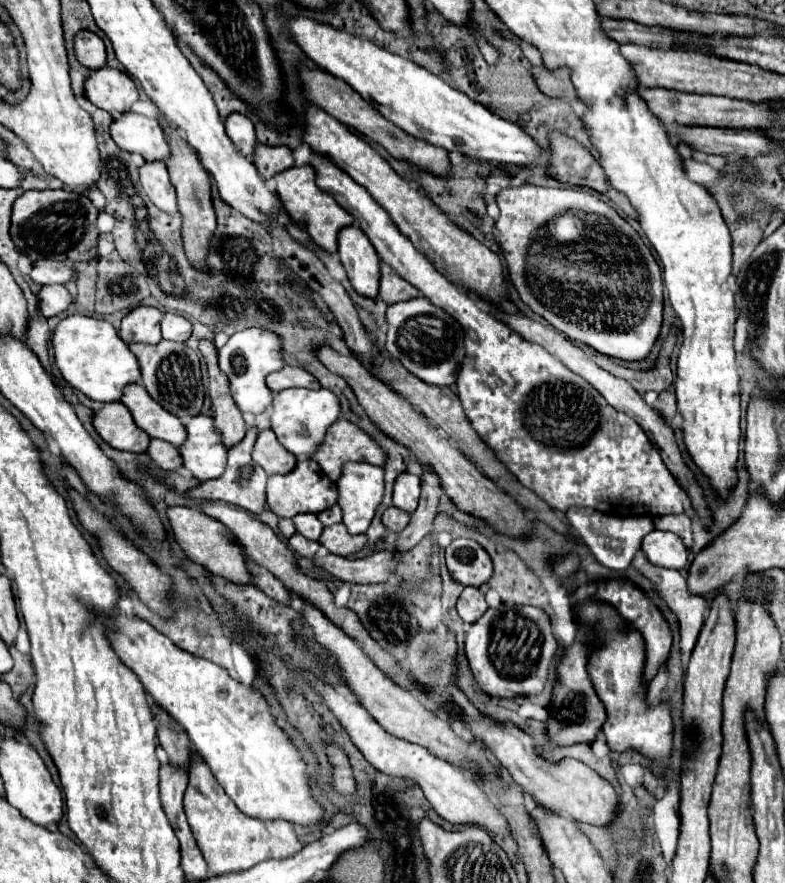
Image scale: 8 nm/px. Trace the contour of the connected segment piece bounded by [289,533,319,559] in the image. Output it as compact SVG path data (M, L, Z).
M295 533L291 539L289 539L289 545L291 545L291 549L295 551L295 553L299 553L299 555L303 555L303 557L313 557L315 553L317 553L317 549L319 549L319 543L315 543L315 541L309 541L309 539L303 539L303 535L299 535L299 533Z

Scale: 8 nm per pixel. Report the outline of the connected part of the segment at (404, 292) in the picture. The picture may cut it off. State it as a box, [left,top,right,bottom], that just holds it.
[379,263,419,305]

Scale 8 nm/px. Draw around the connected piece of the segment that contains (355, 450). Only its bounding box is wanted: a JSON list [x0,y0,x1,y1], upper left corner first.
[311,419,387,479]

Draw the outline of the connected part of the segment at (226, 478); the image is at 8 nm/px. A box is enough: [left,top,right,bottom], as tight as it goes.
[185,429,267,515]

